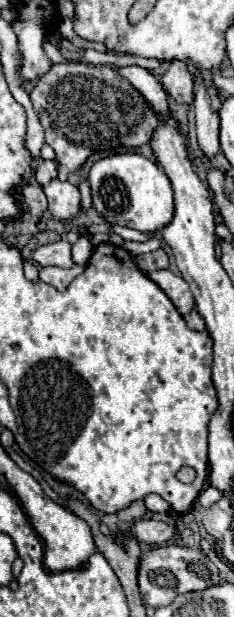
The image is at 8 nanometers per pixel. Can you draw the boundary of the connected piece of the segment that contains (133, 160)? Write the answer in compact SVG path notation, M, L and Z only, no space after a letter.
M136 152L112 154L96 160L90 168L88 182L92 188L92 206L110 224L122 224L152 234L172 220L174 200L168 176L156 162Z

